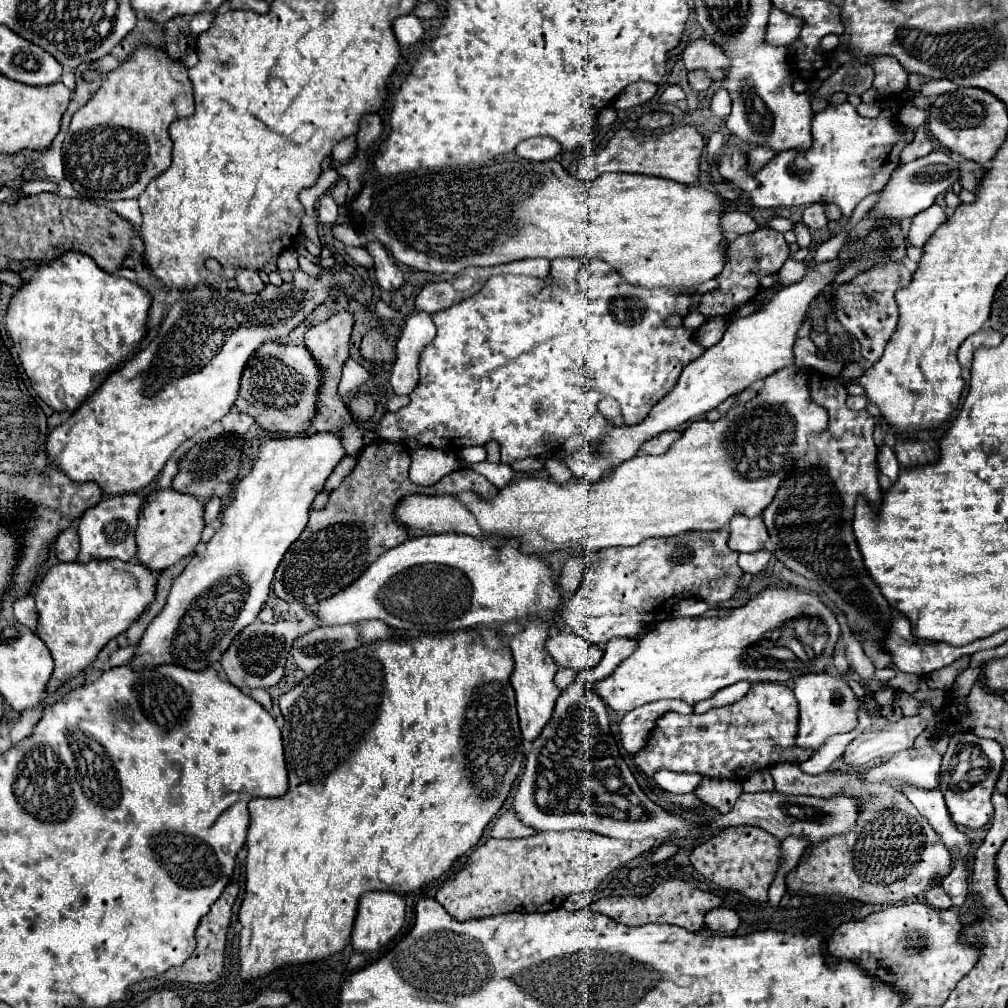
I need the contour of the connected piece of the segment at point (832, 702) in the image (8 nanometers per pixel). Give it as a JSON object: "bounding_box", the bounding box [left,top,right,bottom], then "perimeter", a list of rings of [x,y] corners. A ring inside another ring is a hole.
{"bounding_box":[794,673,862,749],"perimeter":[[[828,673],[802,675],[796,679],[794,695],[800,703],[800,723],[798,723],[798,737],[796,737],[798,747],[818,749],[828,737],[856,729],[862,701],[858,701],[856,693],[852,691],[852,687],[844,677],[832,677]]]}

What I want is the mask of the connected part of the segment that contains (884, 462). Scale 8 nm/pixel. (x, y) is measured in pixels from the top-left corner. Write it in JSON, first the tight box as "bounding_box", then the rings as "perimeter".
{"bounding_box":[878,443,900,483],"perimeter":[[[882,443],[882,445],[878,447],[878,469],[880,469],[880,473],[884,473],[886,477],[890,477],[892,483],[898,479],[900,463],[898,463],[894,451],[892,451],[886,443]]]}

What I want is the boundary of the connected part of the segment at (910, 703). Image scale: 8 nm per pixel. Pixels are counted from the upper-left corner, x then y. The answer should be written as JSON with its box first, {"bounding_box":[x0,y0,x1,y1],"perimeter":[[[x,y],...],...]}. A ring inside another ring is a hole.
{"bounding_box":[896,693,920,715],"perimeter":[[[900,693],[896,701],[898,701],[898,705],[900,705],[900,709],[902,709],[904,715],[916,715],[918,709],[920,709],[920,701],[916,701],[914,697],[910,697],[908,693]]]}

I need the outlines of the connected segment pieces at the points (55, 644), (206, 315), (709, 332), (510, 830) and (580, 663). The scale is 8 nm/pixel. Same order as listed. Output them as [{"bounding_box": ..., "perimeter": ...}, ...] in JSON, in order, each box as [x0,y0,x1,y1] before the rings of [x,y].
[{"bounding_box":[36,559,156,693],"perimeter":[[[116,559],[90,561],[86,565],[58,563],[50,567],[36,589],[38,637],[46,643],[54,659],[48,693],[76,677],[98,655],[98,651],[116,635],[126,631],[134,619],[154,601],[156,575],[140,563],[124,563]]]},{"bounding_box":[48,269,352,495],"perimeter":[[[302,269],[294,271],[294,283],[282,287],[266,285],[258,295],[244,295],[242,291],[208,289],[198,287],[184,291],[160,325],[156,339],[138,351],[124,367],[112,373],[102,387],[60,427],[48,437],[48,461],[60,467],[72,481],[88,483],[94,481],[104,495],[140,493],[148,487],[164,469],[172,453],[196,435],[200,429],[220,421],[232,407],[238,395],[240,377],[246,361],[266,339],[282,339],[298,327],[320,303],[326,301],[334,285],[352,283],[352,275],[344,269],[332,269],[332,273],[314,279]]]},{"bounding_box":[698,317,728,349],"perimeter":[[[715,317],[706,321],[699,329],[698,329],[698,342],[704,347],[708,349],[722,339],[726,329],[728,327],[728,320],[723,317]]]},{"bounding_box":[490,811,536,839],"perimeter":[[[512,811],[500,815],[494,821],[494,825],[490,829],[490,835],[494,839],[518,839],[518,837],[530,837],[530,835],[536,833],[532,827],[522,827],[522,823],[518,819],[514,819],[514,817],[516,815]]]},{"bounding_box":[546,633,602,671],"perimeter":[[[558,633],[546,639],[546,651],[560,667],[570,667],[574,671],[584,671],[598,665],[602,651],[598,647],[588,647],[588,643],[574,633]]]}]

